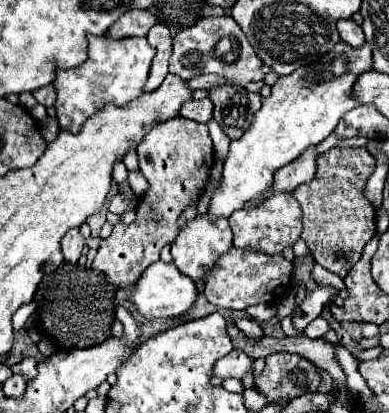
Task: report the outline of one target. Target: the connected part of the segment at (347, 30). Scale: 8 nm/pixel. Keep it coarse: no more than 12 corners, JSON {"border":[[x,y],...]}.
{"border":[[353,19],[337,21],[337,31],[351,47],[365,43],[361,27]]}

